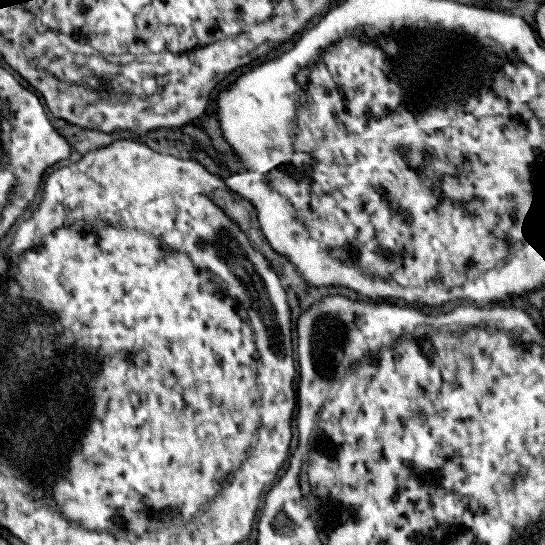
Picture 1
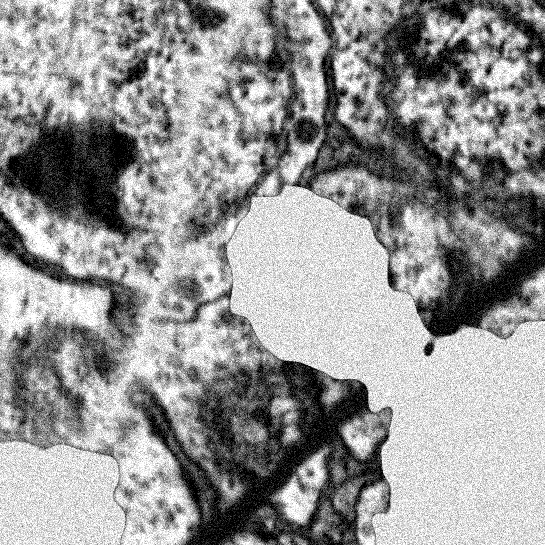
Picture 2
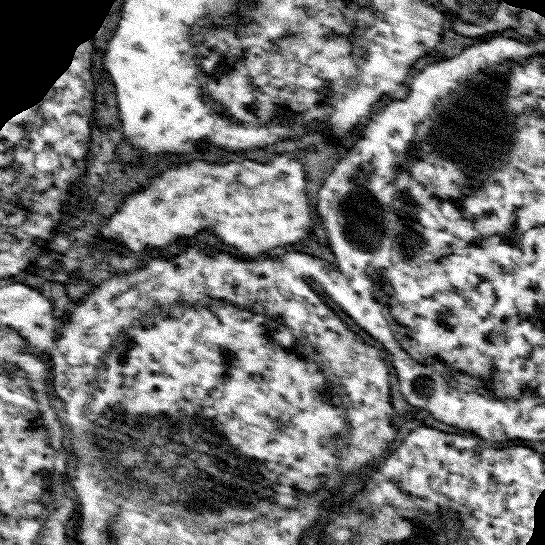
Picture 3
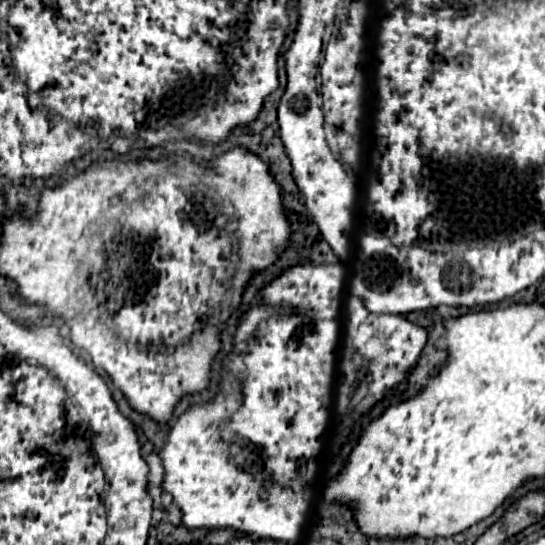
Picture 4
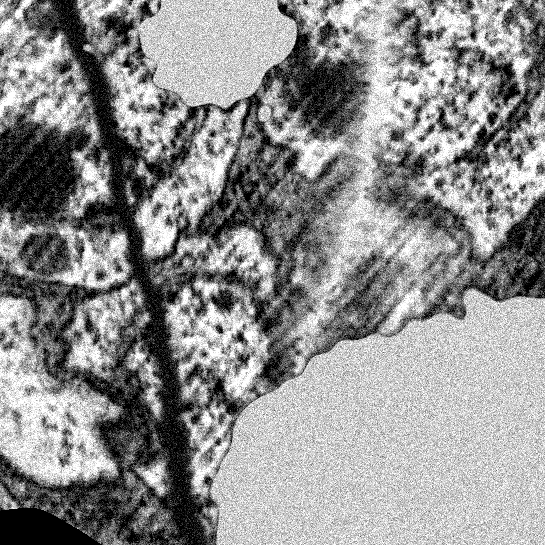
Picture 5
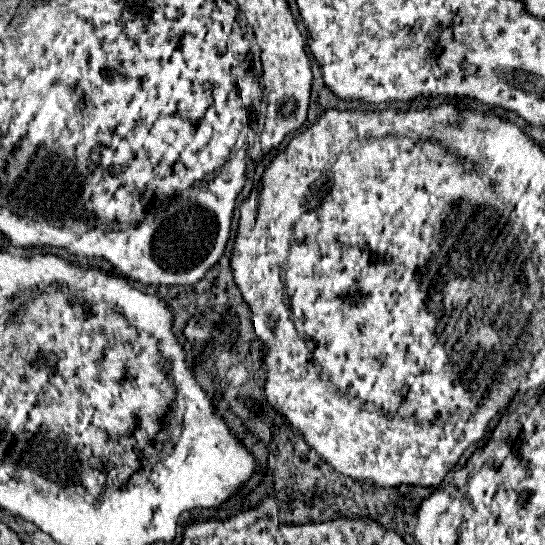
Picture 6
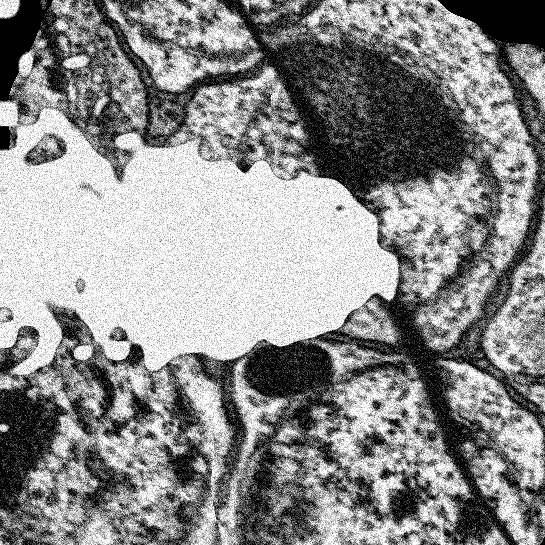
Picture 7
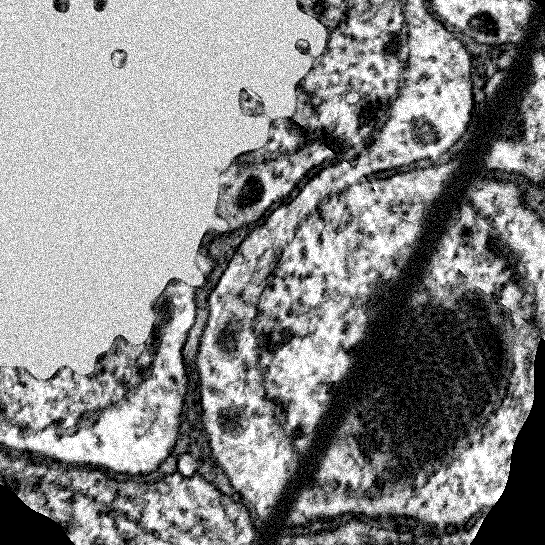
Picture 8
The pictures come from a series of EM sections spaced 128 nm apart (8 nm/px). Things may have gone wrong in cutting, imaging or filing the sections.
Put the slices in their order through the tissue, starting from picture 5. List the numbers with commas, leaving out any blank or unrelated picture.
5, 4, 2, 3, 6, 7, 1, 8

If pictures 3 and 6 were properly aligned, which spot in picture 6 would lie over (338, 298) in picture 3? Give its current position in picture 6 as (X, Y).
(243, 202)

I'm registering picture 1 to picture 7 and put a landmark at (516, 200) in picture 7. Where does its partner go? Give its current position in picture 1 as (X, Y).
(93, 544)

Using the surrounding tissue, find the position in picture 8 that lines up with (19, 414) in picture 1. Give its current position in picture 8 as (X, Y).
(446, 361)

